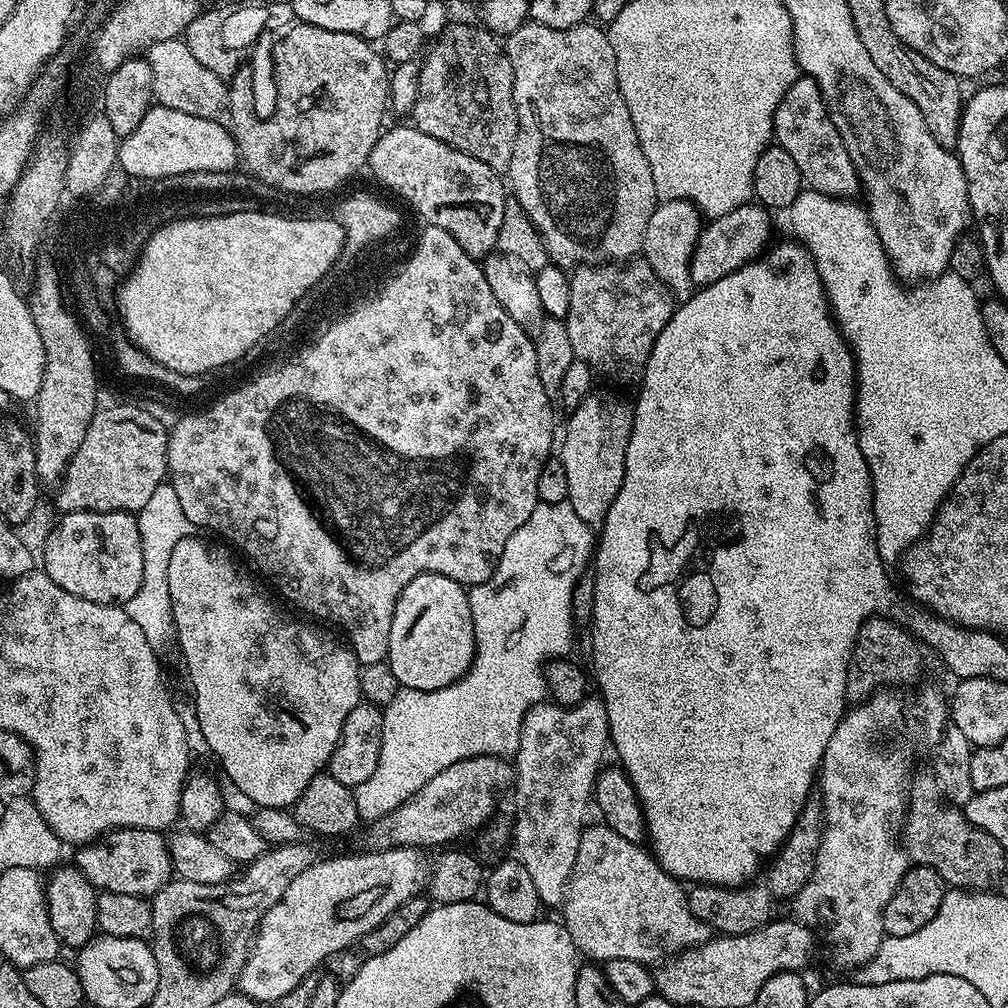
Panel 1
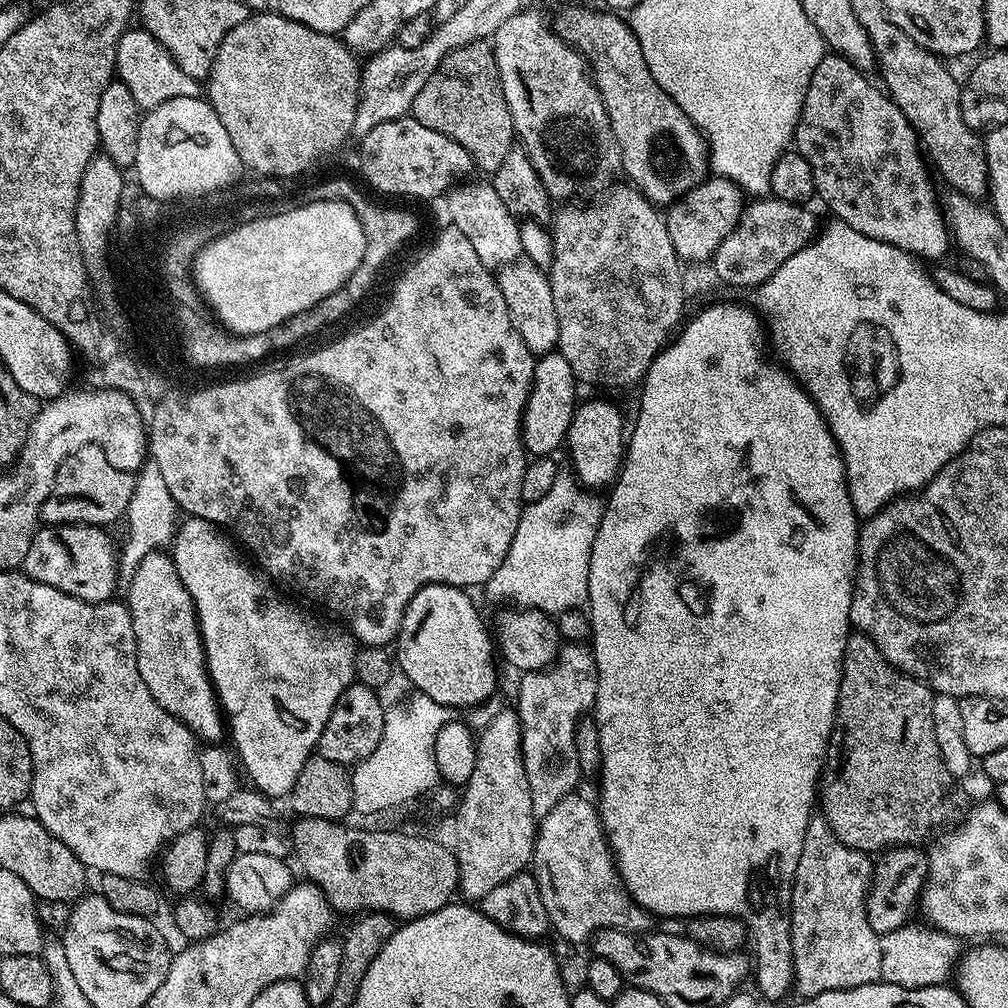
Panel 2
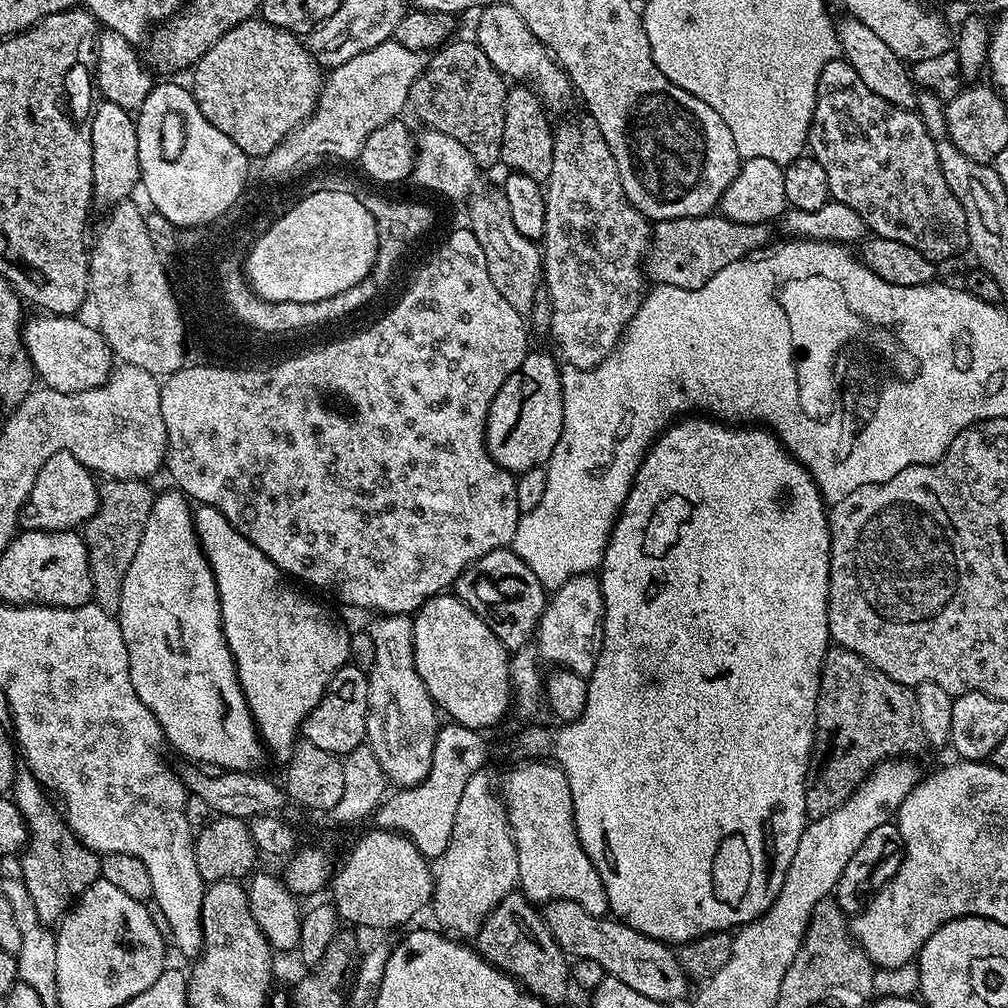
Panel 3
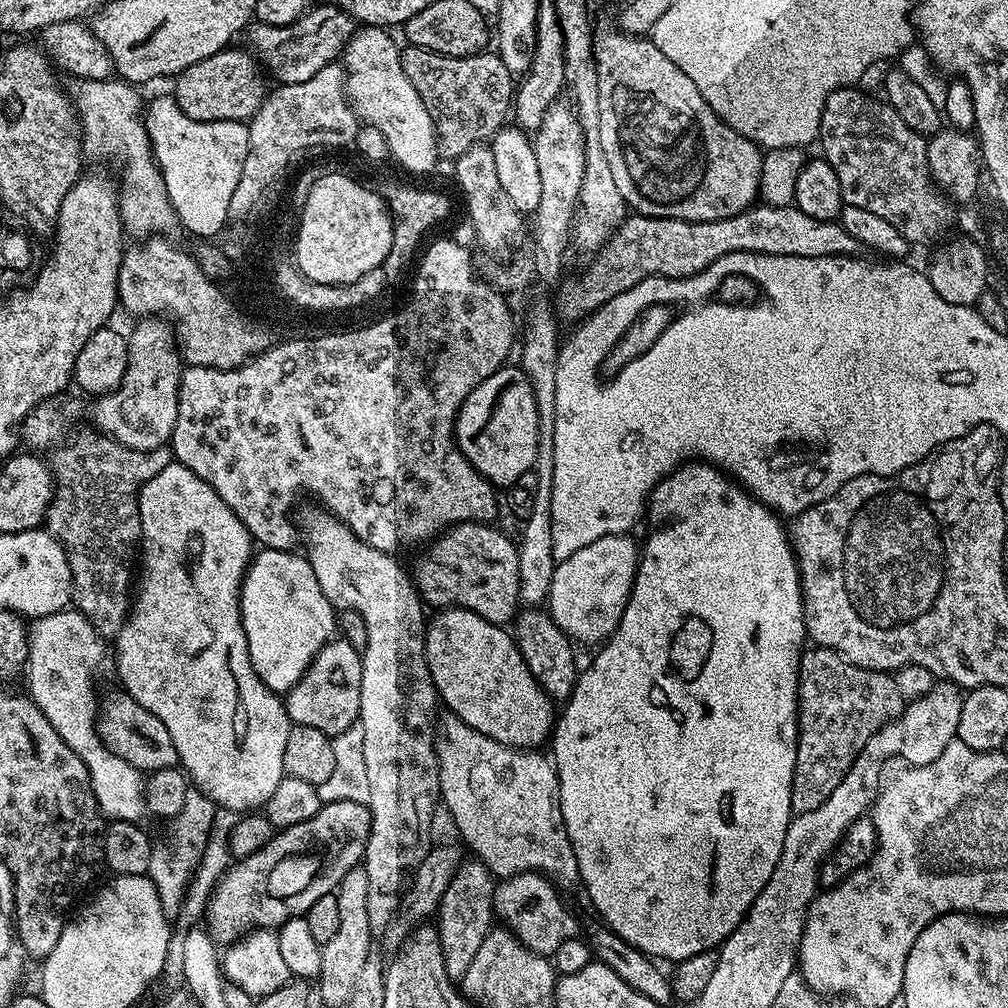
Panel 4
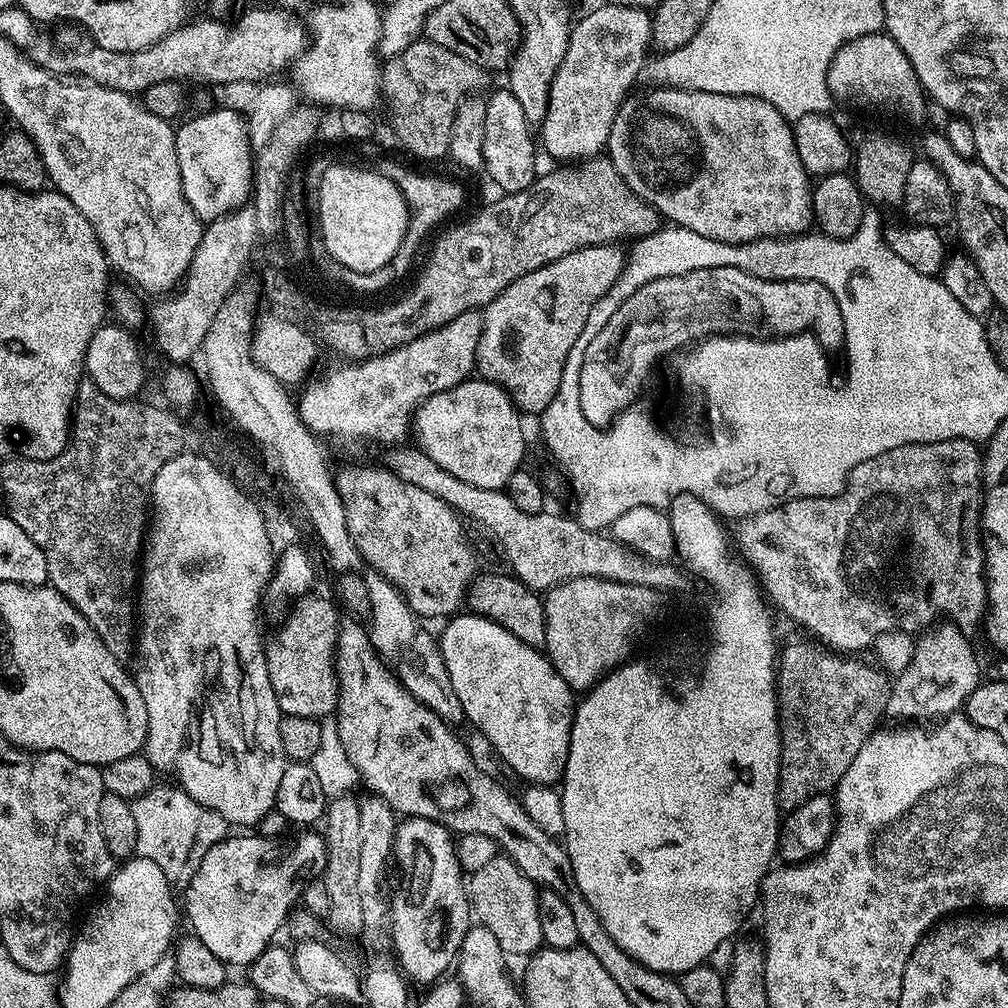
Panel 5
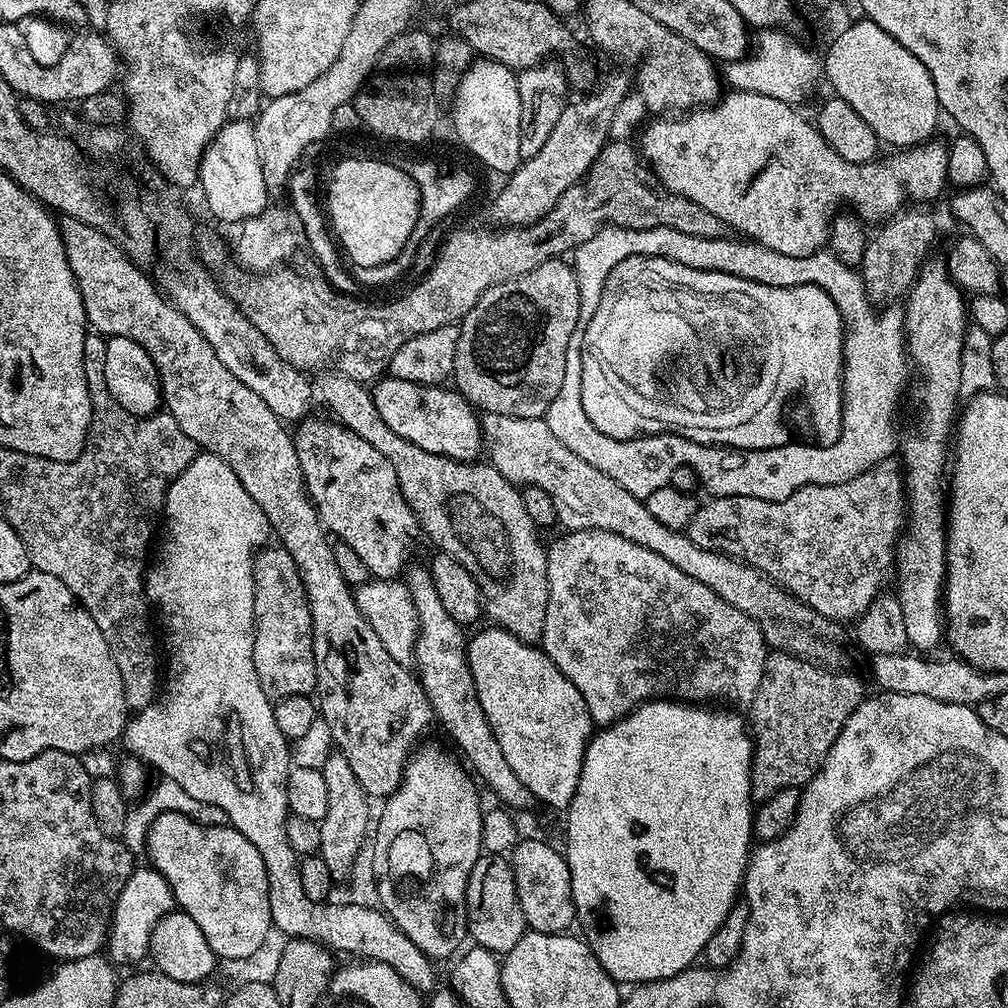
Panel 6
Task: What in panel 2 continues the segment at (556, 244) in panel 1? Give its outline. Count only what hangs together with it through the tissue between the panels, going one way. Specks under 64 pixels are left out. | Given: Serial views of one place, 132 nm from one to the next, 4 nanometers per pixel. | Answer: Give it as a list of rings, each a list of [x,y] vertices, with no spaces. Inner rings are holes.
[[[525,10],[519,12],[514,18],[510,18],[509,21],[502,22],[502,26],[498,26],[498,30],[490,37],[494,62],[496,63],[498,78],[502,86],[502,94],[506,98],[506,106],[512,115],[512,127],[515,135],[518,137],[519,143],[522,145],[524,151],[528,153],[530,162],[534,162],[534,170],[538,170],[538,178],[542,178],[542,186],[546,186],[546,190],[553,201],[568,202],[573,198],[580,198],[576,196],[592,196],[595,192],[600,191],[603,193],[605,189],[613,183],[611,180],[615,178],[616,172],[618,176],[618,173],[621,171],[618,142],[614,138],[614,130],[610,130],[610,118],[606,114],[606,106],[598,94],[595,82],[592,80],[592,73],[587,60],[585,60],[567,40],[562,39],[561,36],[557,36],[553,25],[549,23],[549,21],[547,24],[547,22],[544,21],[543,14],[536,11],[537,10]]]

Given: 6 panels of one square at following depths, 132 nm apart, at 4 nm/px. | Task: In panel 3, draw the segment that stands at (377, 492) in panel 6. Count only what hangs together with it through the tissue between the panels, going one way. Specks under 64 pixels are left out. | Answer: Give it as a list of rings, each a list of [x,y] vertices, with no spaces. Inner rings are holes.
[[[511,547],[490,550],[490,554],[469,564],[455,580],[454,594],[463,604],[470,606],[470,610],[474,610],[474,614],[490,626],[490,630],[494,630],[498,642],[509,650],[533,639],[536,629],[540,627],[546,603],[544,585]]]

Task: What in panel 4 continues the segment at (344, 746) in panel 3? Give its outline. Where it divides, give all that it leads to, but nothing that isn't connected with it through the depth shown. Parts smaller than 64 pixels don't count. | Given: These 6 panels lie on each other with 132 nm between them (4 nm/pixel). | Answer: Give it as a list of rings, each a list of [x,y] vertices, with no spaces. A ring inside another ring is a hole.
[[[333,638],[324,644],[320,653],[312,659],[308,673],[286,693],[289,721],[292,724],[314,726],[314,730],[322,730],[322,734],[330,737],[342,734],[351,724],[357,723],[360,718],[360,699],[362,698],[361,655],[361,652],[354,650],[354,646],[350,646],[350,642],[346,642],[343,638]]]

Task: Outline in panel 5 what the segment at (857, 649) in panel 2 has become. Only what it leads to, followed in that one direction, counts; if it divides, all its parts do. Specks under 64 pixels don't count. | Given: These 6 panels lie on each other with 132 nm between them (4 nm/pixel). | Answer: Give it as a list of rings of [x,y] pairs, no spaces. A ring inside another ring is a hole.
[[[788,644],[778,656],[780,781],[776,801],[784,814],[812,796],[831,793],[888,710],[890,680],[879,667],[871,668],[860,658],[824,651],[819,652],[812,644]]]

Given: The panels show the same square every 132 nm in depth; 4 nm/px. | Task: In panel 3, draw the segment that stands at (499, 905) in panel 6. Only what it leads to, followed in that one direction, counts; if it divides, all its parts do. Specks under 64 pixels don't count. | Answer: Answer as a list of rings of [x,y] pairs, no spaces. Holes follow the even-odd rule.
[[[569,900],[548,901],[543,905],[542,915],[549,934],[569,957],[594,958],[604,973],[618,978],[618,982],[626,982],[630,990],[638,990],[638,994],[646,994],[646,998],[671,1002],[687,994],[688,975],[682,970],[679,955],[663,940],[650,938],[618,919],[590,914]]]

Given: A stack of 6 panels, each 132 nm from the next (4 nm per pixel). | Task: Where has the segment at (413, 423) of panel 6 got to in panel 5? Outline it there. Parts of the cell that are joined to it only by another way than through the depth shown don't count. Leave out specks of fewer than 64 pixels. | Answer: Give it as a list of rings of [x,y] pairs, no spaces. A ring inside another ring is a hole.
[[[469,378],[445,392],[434,394],[425,400],[416,410],[414,417],[414,440],[442,470],[446,470],[462,482],[482,490],[504,490],[508,487],[508,479],[521,471],[524,460],[524,424],[522,413],[516,403],[499,388],[488,380]]]

